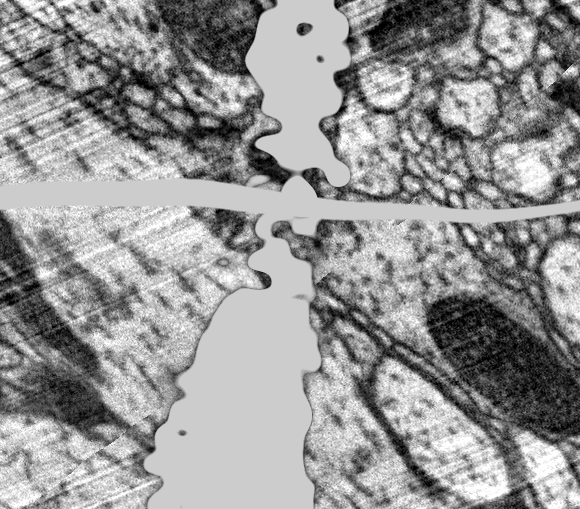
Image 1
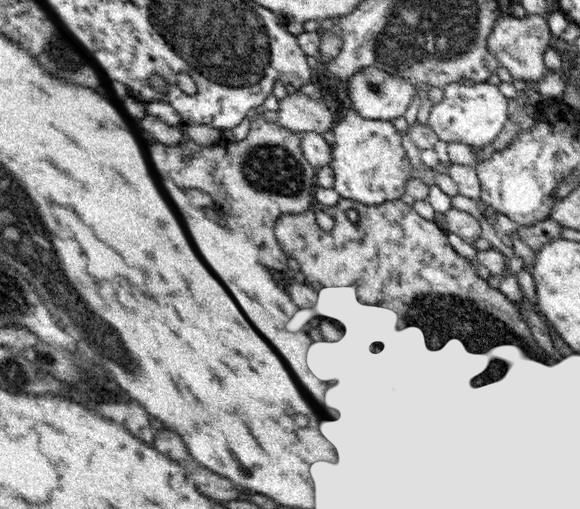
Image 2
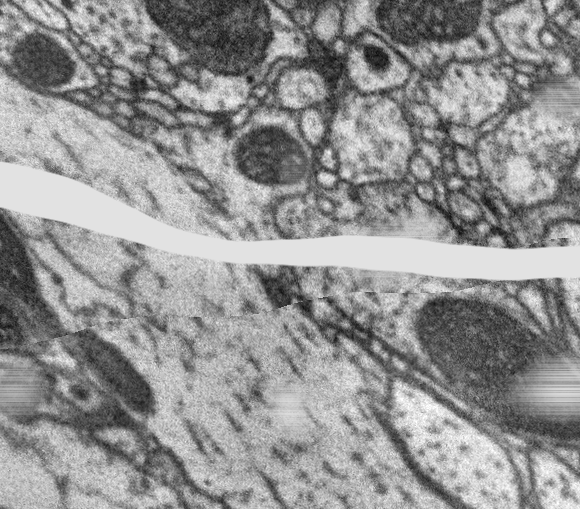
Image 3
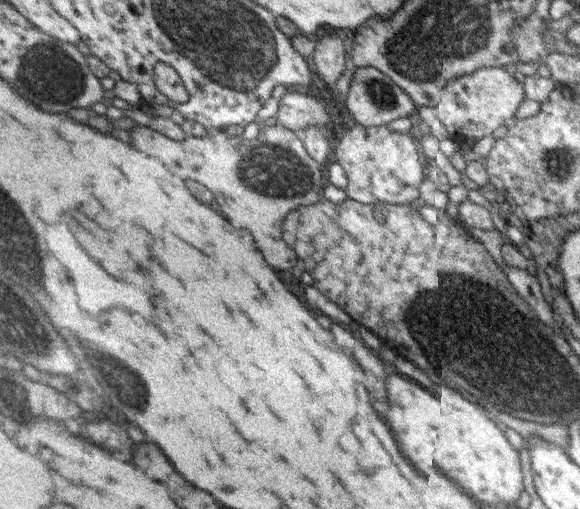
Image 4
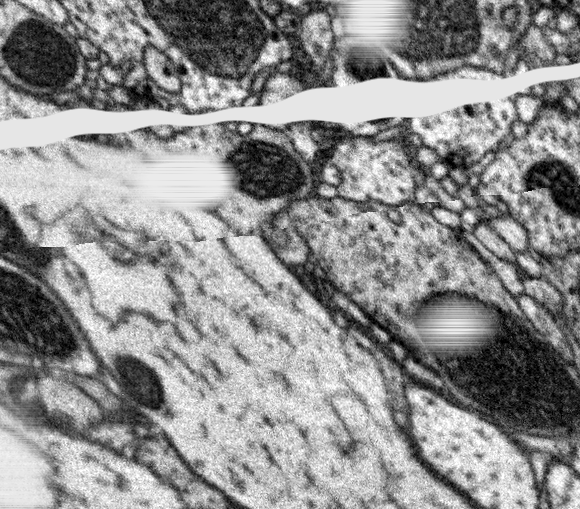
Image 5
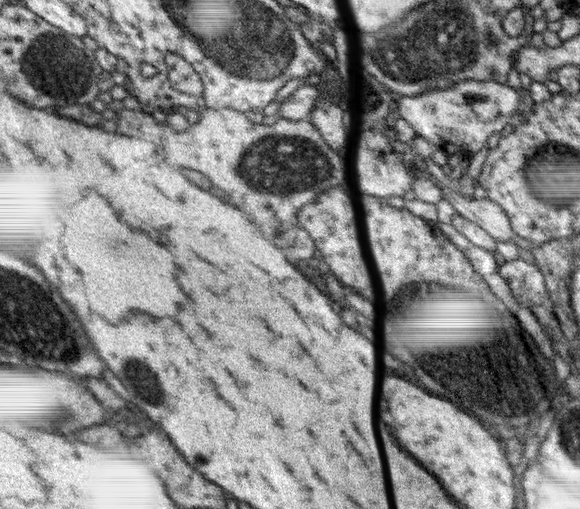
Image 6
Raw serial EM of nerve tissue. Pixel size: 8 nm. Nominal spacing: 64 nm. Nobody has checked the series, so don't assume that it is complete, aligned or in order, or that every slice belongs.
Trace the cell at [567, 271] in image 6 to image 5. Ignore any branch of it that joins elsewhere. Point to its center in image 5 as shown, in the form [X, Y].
[566, 273]

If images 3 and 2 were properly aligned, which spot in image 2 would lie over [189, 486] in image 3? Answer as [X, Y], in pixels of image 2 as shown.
[189, 463]

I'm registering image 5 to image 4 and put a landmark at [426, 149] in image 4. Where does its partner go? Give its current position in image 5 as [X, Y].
[418, 154]

